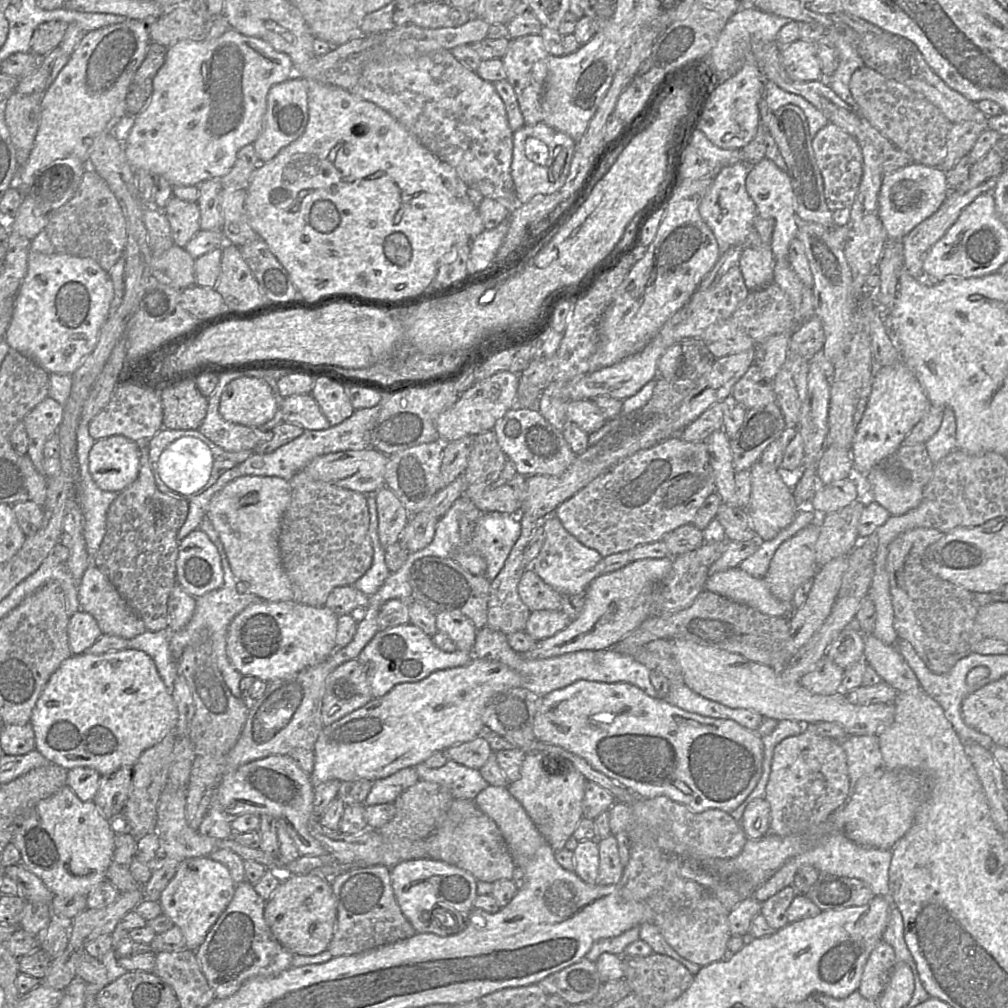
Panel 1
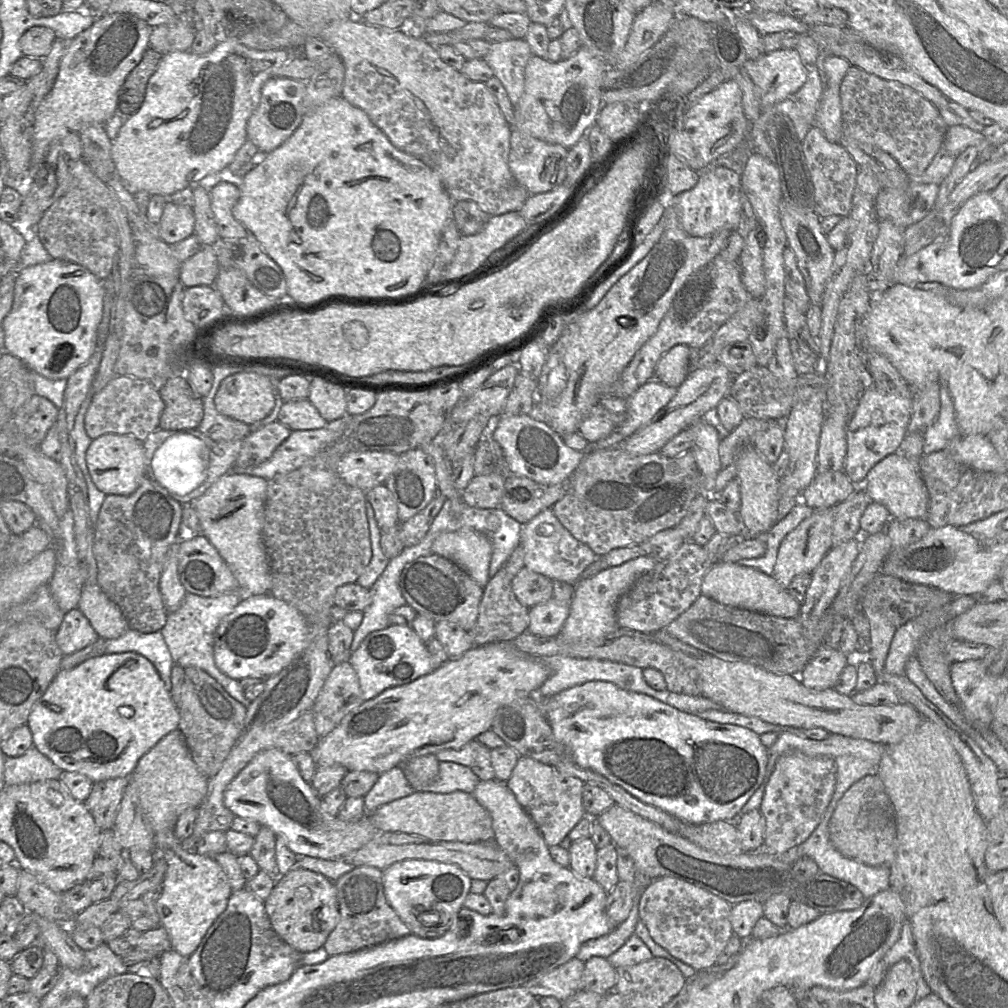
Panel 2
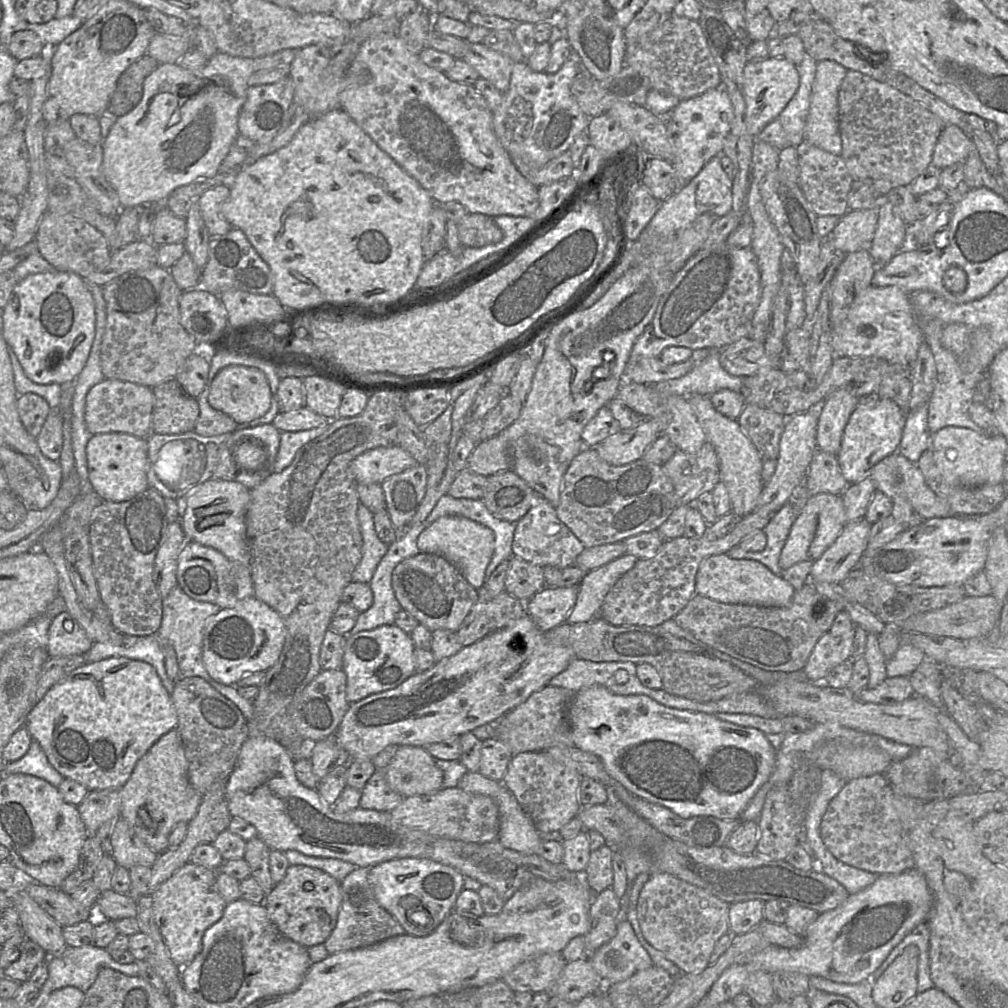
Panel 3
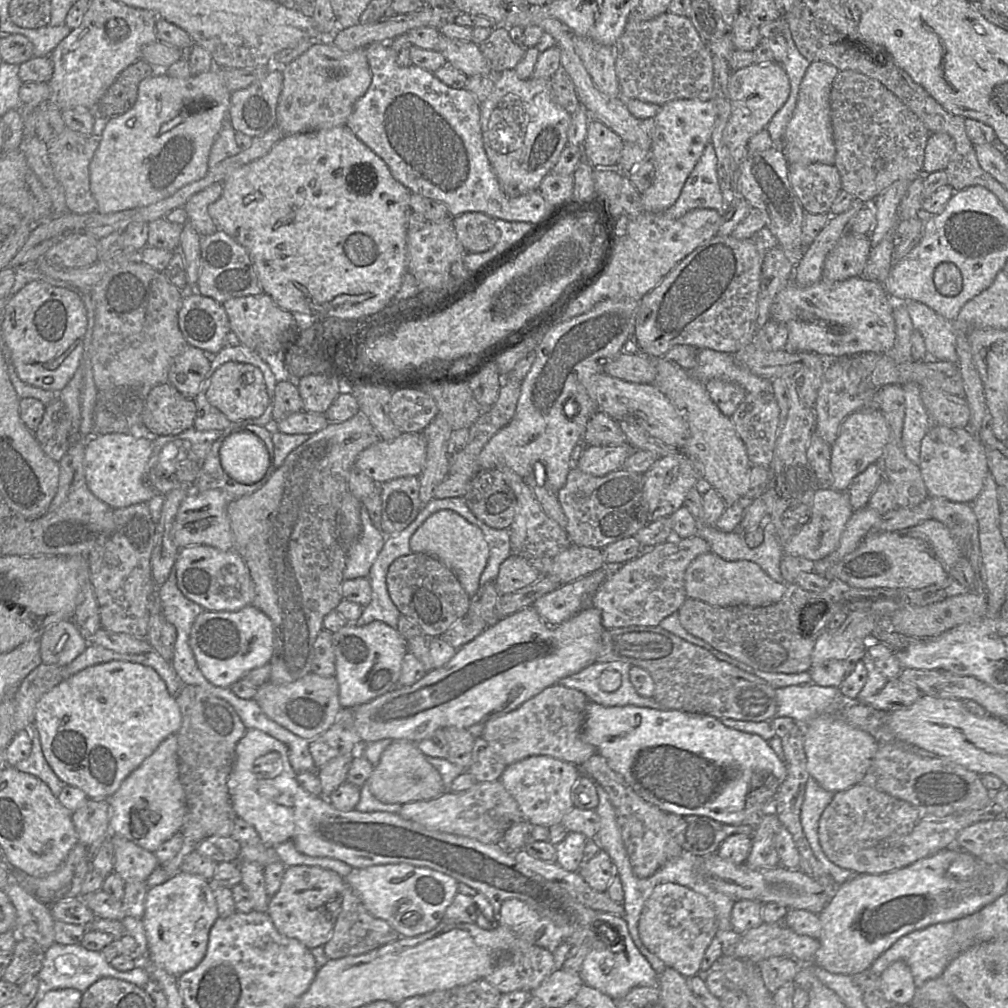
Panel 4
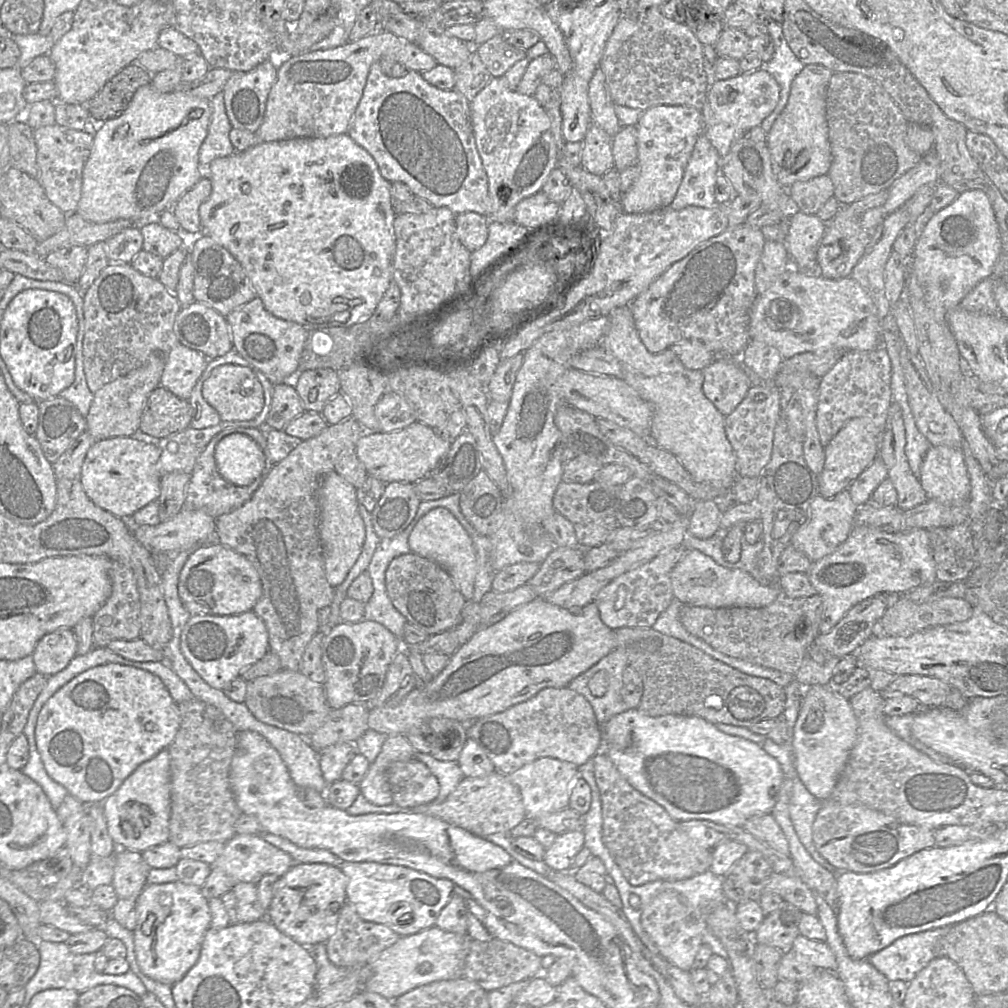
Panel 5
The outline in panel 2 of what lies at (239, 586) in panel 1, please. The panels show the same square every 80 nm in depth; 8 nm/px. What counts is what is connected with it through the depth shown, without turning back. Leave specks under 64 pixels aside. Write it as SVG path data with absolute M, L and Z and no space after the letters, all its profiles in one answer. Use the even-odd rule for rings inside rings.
M242 588L239 592L231 592L216 597L204 597L192 593L187 593L181 606L177 610L168 613L166 624L160 631L163 634L163 637L175 664L178 664L183 668L197 667L206 671L214 679L216 679L233 698L248 707L251 701L248 700L248 698L245 696L244 689L240 685L239 680L233 679L223 673L216 666L214 659L214 638L216 630L222 619L229 615L243 600L241 591L243 591Z

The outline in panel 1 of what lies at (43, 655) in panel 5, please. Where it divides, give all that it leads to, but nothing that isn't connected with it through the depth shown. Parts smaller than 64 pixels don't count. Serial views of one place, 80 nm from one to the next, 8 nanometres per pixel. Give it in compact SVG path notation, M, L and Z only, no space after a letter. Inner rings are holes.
M83 610L70 617L67 632L73 655L85 653L103 635L96 619Z

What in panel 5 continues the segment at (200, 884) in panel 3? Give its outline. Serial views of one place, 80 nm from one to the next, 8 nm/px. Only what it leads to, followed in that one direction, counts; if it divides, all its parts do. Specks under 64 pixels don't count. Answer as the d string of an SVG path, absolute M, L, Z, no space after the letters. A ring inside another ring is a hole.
M179 880L169 883L146 883L136 899L136 914L133 941L137 965L141 972L155 981L168 985L180 981L198 961L203 939L210 928L209 900L203 896L201 887Z

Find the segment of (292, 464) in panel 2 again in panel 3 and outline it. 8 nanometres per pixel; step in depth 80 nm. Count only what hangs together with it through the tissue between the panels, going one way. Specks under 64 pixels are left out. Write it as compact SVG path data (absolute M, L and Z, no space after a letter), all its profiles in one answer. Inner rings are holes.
M329 422L317 428L297 432L281 431L280 444L273 465L273 473L280 473L293 461L296 452L305 444L322 435Z

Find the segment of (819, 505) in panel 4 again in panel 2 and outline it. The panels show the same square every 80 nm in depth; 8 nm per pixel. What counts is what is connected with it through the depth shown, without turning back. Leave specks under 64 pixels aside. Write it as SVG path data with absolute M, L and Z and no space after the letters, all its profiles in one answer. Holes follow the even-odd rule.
M833 507L814 510L813 514L803 520L794 530L792 530L782 541L776 563L773 570L773 578L785 589L788 589L793 578L800 574L809 574L817 568L825 554L832 548L832 529L833 529Z

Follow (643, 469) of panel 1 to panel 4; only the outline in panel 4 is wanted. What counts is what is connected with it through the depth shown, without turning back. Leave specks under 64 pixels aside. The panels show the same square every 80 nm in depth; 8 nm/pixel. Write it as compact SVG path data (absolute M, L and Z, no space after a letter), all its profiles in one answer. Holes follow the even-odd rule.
M572 466L557 497L567 518L565 531L572 544L599 548L632 537L650 523L643 498L643 473L618 469L604 476L593 476Z

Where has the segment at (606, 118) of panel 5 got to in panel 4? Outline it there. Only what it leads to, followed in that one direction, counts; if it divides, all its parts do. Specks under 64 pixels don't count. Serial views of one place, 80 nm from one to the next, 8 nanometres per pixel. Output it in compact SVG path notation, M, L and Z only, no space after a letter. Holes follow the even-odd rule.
M577 35L573 36L573 46L595 86L610 97L620 97L615 46L602 45Z

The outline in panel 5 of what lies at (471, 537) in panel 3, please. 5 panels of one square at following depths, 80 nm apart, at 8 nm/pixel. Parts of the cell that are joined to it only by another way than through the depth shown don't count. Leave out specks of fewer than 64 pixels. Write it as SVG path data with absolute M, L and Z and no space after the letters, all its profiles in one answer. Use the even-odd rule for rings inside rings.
M437 507L423 515L408 538L411 552L430 559L444 568L467 601L471 601L477 573L476 550L472 538L446 508Z

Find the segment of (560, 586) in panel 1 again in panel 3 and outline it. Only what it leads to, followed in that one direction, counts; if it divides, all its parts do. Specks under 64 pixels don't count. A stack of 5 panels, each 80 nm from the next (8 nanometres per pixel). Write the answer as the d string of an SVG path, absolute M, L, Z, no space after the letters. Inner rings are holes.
M540 500L515 523L512 556L536 566L553 566L564 569L574 566L576 558L586 547L559 520L556 510L546 501Z

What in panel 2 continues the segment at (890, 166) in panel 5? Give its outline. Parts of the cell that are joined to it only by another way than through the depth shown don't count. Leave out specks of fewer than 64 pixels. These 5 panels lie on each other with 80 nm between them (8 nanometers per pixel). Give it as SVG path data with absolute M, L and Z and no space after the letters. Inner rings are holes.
M850 66L840 99L843 139L889 153L910 178L920 177L942 148L948 126L939 109L908 86Z

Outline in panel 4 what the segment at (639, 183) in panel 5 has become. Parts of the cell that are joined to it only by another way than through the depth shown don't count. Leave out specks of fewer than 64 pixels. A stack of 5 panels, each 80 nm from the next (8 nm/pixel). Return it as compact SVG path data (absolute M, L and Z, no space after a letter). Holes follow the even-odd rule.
M713 99L674 100L660 106L653 118L649 154L655 168L655 177L651 186L641 193L645 212L663 212L676 202L706 145L711 142L718 115L718 105Z

